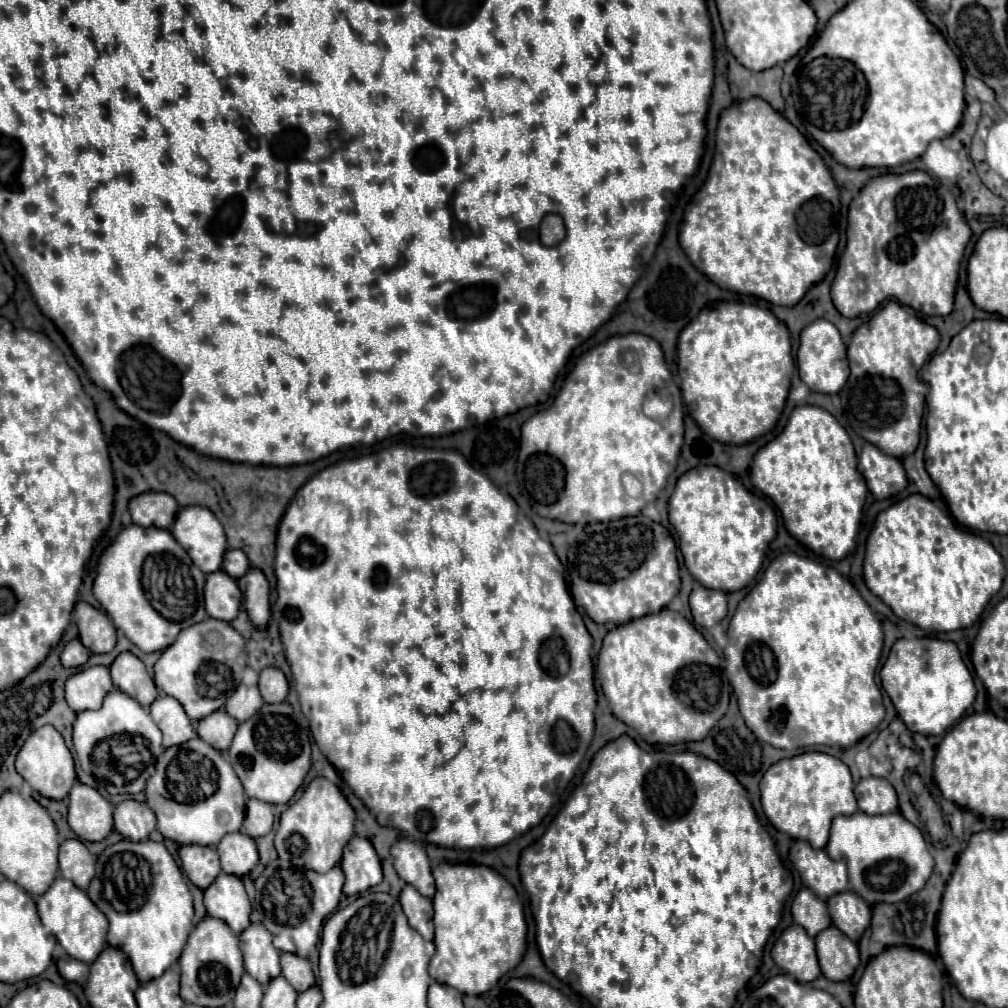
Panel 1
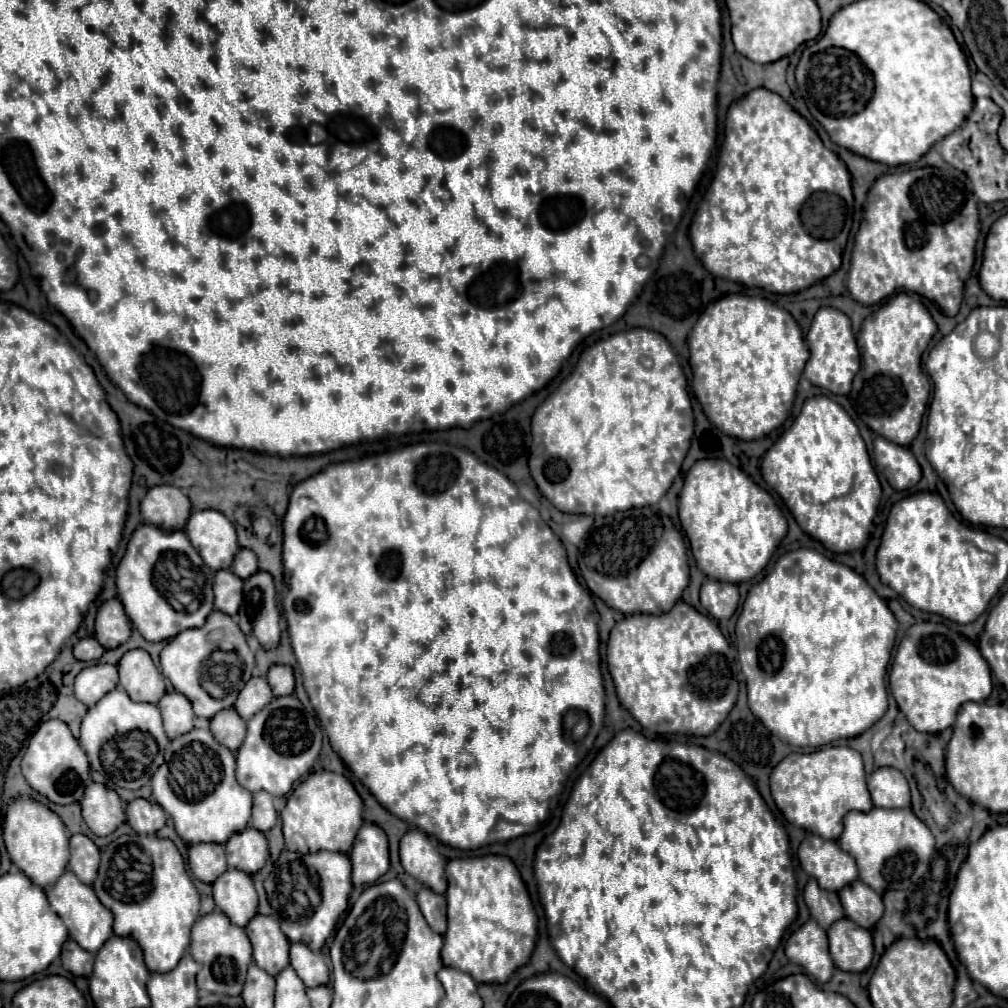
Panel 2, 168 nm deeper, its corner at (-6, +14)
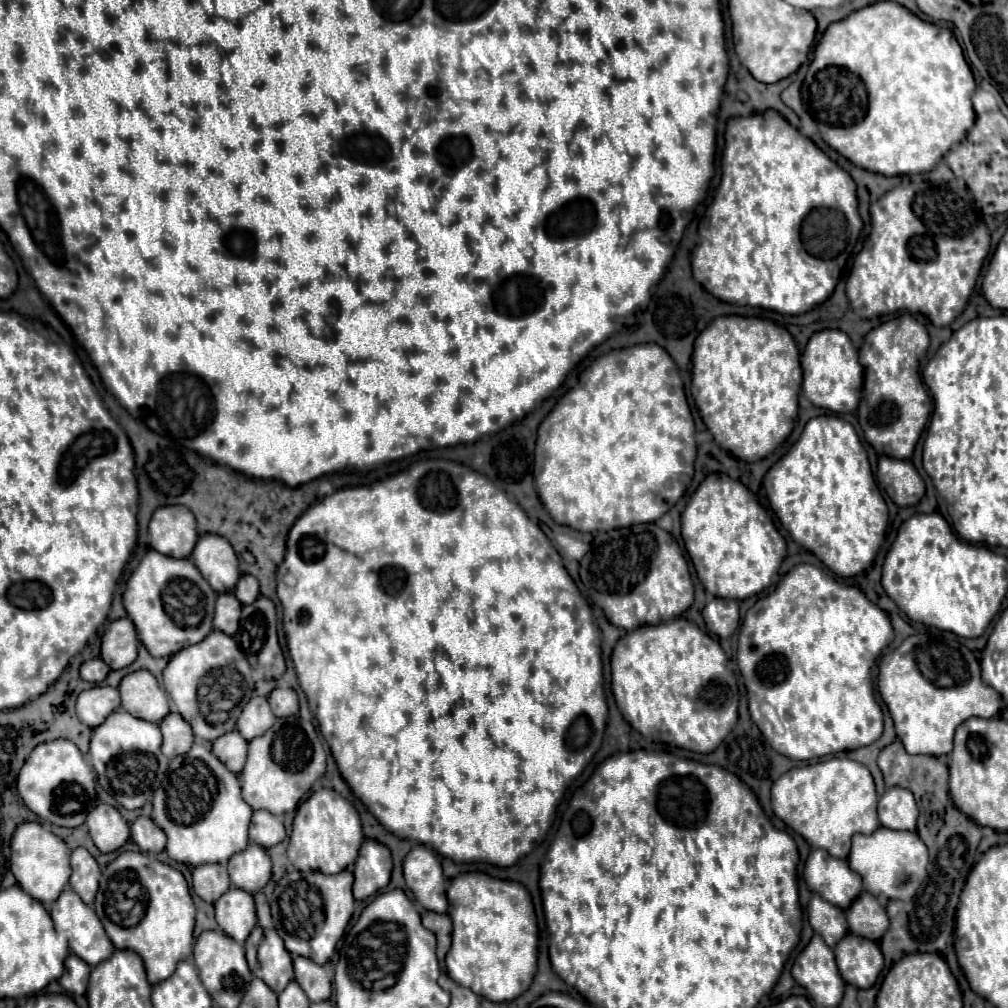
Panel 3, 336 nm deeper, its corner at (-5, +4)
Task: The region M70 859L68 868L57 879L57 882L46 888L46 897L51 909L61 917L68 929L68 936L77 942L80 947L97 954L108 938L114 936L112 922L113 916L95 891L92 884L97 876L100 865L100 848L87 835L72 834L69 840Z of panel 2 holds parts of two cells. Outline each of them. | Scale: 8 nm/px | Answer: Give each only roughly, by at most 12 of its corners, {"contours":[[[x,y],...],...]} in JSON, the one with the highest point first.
{"contours":[[[72,834],[68,870],[92,885],[100,848],[87,835]],[[66,870],[46,897],[68,936],[97,954],[113,916],[92,885]]]}

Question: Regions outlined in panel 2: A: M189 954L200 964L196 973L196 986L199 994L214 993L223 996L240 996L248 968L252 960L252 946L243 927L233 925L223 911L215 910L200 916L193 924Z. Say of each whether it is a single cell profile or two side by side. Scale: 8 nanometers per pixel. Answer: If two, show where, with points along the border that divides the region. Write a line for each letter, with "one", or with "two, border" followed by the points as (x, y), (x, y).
A: one

